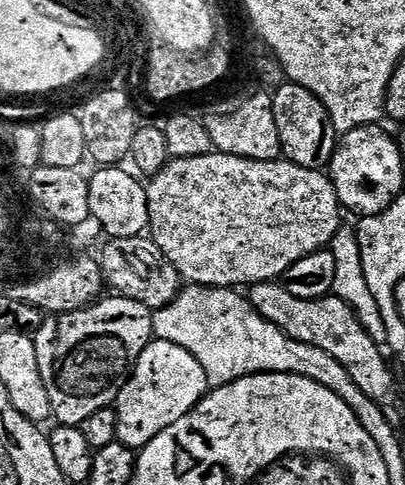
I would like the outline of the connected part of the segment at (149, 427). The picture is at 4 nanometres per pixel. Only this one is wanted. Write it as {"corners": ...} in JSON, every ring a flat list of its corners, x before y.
{"corners":[[155,339,141,353,131,376,127,378,127,384,113,404,118,442,132,449,141,449,153,441,157,433,169,429,169,425,181,421,181,417,189,414,208,390,205,369,201,369,197,357,181,349,181,345]]}

